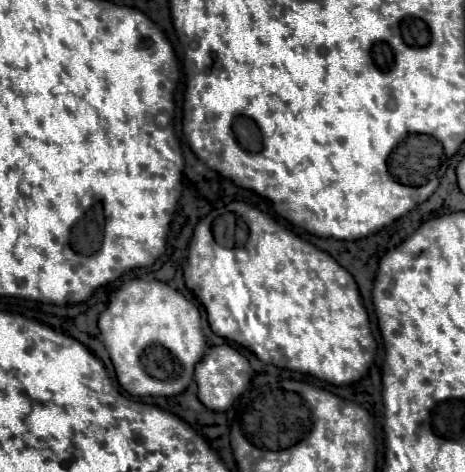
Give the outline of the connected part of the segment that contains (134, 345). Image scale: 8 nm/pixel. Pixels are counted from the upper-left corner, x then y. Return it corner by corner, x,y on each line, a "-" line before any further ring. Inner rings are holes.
133,278
125,282
111,298
105,312
99,316
99,330
103,336
103,344
109,352
109,358
115,366
115,374
119,384
133,396
175,396
181,394
191,378
195,364
203,358
205,336
201,332
201,316
199,308
189,302
181,292
173,290
165,282
147,282
141,278

